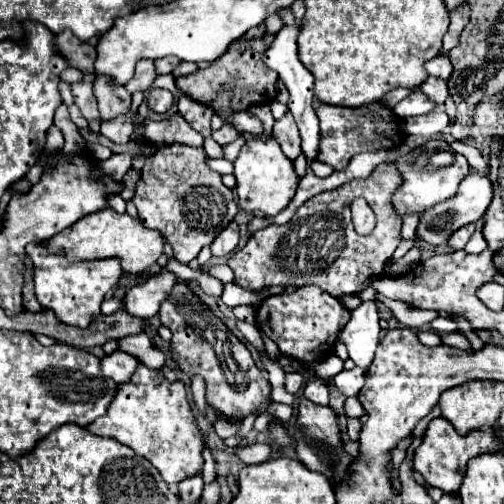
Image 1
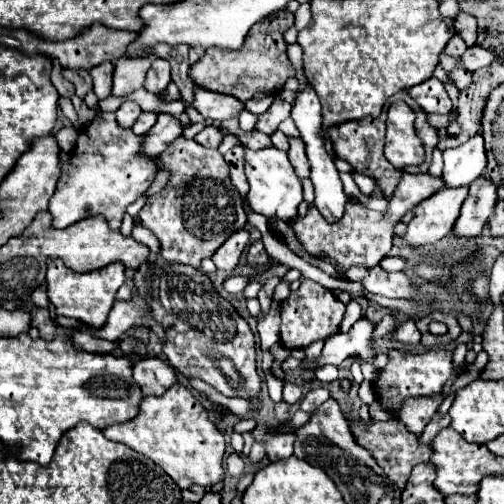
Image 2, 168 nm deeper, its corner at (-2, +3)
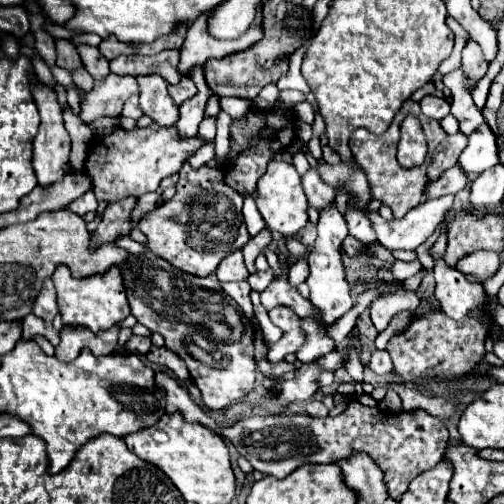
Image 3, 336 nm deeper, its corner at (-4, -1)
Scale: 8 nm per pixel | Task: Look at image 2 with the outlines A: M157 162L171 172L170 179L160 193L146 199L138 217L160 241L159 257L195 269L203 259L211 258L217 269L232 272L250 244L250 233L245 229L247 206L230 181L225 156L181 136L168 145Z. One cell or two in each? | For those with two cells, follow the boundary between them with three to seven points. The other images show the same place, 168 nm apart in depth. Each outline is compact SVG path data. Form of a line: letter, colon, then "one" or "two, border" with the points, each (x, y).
A: two, border (244, 229), (236, 230), (211, 255), (211, 258)

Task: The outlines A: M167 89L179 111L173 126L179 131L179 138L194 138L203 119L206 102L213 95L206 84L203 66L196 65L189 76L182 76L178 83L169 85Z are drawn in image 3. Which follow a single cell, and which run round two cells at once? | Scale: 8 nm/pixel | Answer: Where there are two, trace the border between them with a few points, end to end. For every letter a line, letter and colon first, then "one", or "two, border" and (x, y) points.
A: two, border (189, 76), (194, 84), (194, 94), (176, 105)

